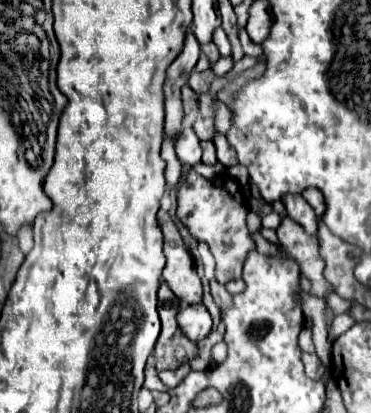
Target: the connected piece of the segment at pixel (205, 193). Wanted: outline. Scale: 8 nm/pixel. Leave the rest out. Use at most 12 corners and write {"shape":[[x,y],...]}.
{"shape":[[190,170],[178,220],[208,244],[220,284],[240,278],[254,240],[230,176]]}

